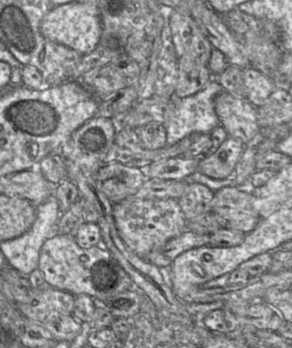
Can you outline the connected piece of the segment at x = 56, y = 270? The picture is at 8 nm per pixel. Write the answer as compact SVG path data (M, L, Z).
M60 233L44 242L40 252L38 269L42 271L48 286L68 291L74 295L86 294L102 302L110 301L133 286L130 276L109 250L101 245L84 248L76 242L75 237Z

